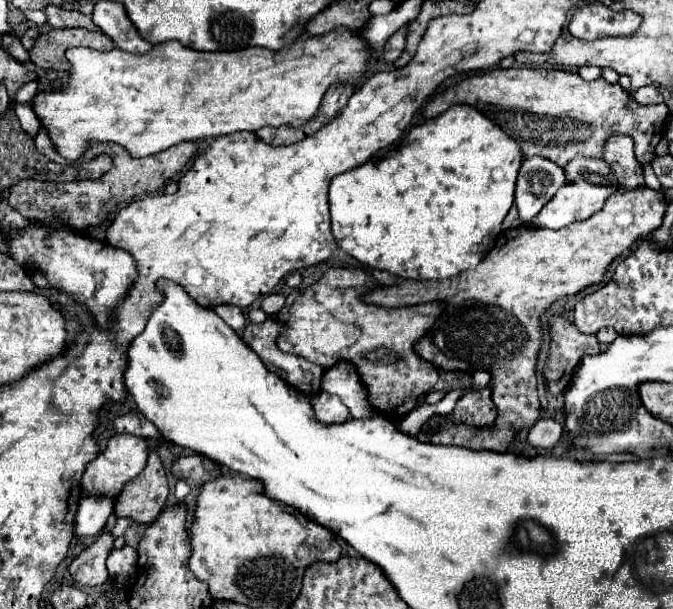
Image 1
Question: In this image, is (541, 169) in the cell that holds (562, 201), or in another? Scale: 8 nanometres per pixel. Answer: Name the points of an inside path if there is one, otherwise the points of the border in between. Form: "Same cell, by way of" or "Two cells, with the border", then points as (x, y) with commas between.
Two cells, with the border (528, 225), (542, 210), (542, 207), (554, 197), (558, 189), (561, 189), (562, 185), (564, 185), (564, 168)

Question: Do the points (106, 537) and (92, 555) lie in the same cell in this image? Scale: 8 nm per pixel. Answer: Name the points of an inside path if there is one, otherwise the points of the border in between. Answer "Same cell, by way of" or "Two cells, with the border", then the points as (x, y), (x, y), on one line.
Same cell, by way of (100, 547)

